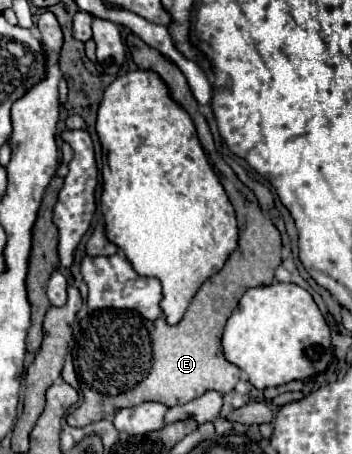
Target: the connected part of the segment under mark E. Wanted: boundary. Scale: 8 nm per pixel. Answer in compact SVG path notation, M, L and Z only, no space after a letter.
M133 33L127 35L125 43L137 67L153 69L155 73L159 73L161 79L169 85L171 97L179 105L183 105L185 111L191 115L201 145L209 157L209 163L217 173L217 177L221 177L229 201L235 207L241 233L239 233L239 247L231 253L225 267L201 285L185 317L177 325L167 325L165 317L159 317L157 321L147 321L139 313L125 309L93 311L77 323L73 331L75 333L73 363L85 403L67 417L69 425L73 427L85 427L91 421L103 419L103 405L105 407L109 405L115 411L123 407L141 405L145 401L157 401L157 403L161 401L163 405L173 407L189 403L201 397L201 393L205 391L219 391L219 393L233 391L241 377L241 369L229 363L223 355L221 349L223 327L231 311L237 307L241 295L251 287L271 285L275 269L281 263L281 233L271 223L271 219L267 219L261 213L255 193L237 179L233 169L215 151L209 125L205 117L199 113L199 103L195 101L183 73L177 69L177 65L173 65L169 59L157 53L157 49L149 49L149 45L145 45L137 35Z

